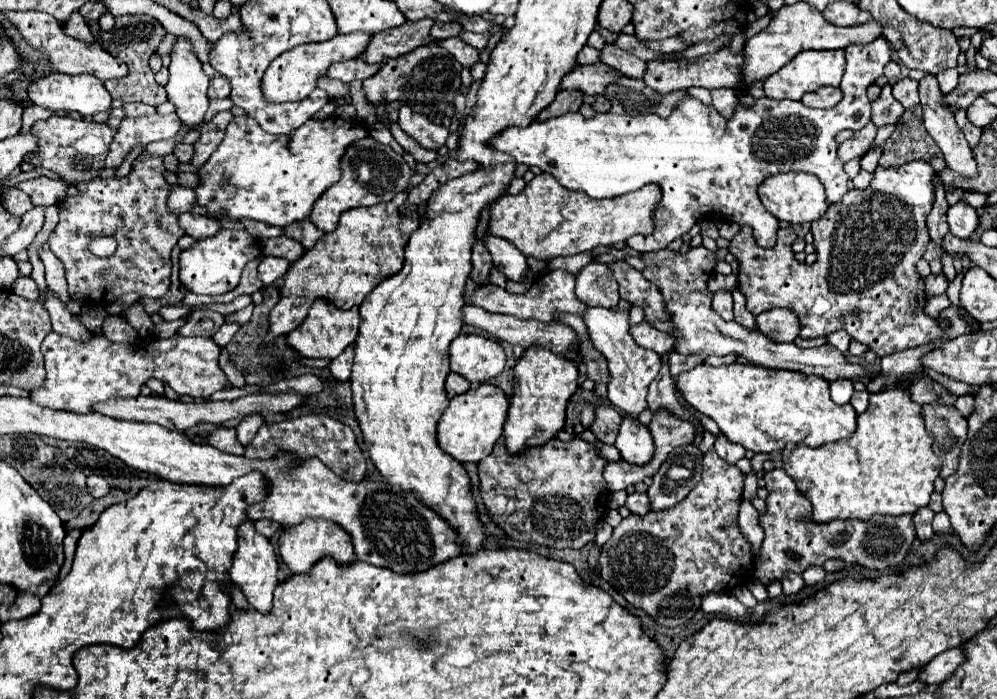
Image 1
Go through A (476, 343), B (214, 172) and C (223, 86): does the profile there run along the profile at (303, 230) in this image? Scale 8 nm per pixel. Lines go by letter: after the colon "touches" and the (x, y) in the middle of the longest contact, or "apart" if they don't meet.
A: apart
B: touches (295, 221)
C: apart

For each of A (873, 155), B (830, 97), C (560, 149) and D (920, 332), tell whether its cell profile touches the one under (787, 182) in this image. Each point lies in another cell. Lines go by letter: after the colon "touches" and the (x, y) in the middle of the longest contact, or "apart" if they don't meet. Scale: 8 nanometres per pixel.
A: apart
B: apart
C: touches (785, 173)
D: touches (822, 216)

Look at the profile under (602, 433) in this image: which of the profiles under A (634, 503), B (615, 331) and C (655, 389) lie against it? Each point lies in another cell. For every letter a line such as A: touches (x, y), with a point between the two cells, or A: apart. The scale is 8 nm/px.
A: apart
B: touches (615, 406)
C: apart

